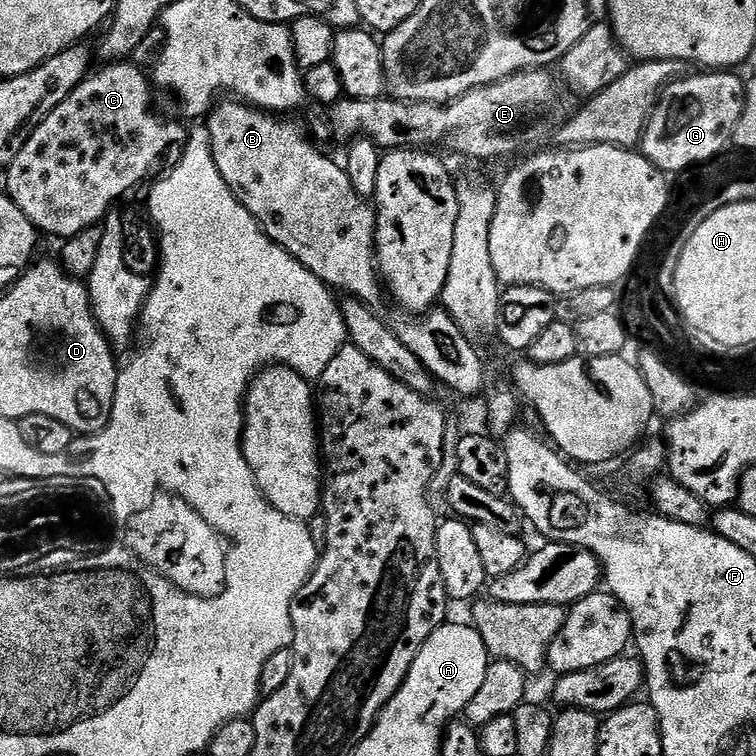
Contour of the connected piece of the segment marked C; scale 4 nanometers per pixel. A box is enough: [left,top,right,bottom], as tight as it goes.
[6,62,186,238]

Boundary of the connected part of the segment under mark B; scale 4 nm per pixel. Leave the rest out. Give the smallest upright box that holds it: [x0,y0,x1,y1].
[206,98,386,309]

